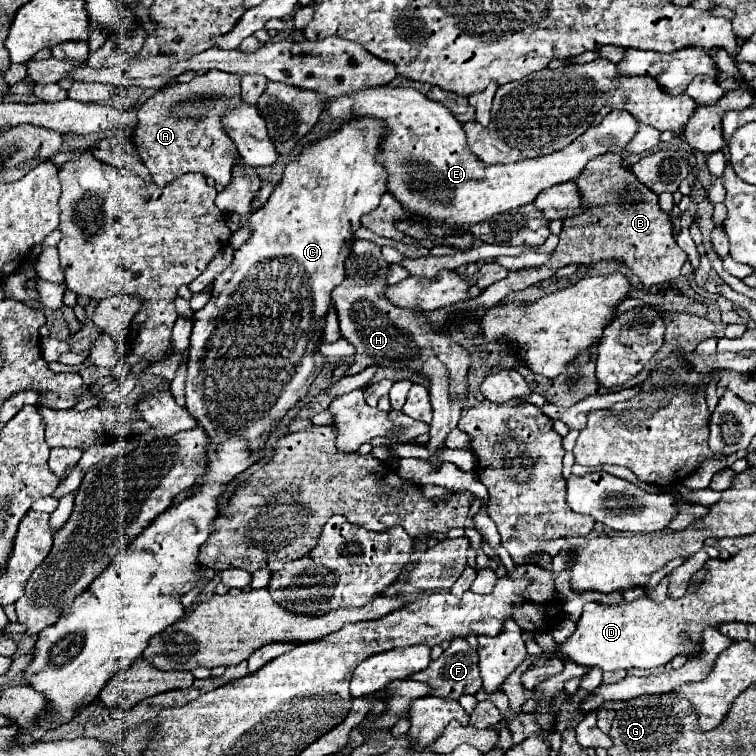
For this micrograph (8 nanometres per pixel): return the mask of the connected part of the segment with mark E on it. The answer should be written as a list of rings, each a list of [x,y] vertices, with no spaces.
[[[391,85],[363,87],[347,95],[325,99],[325,109],[333,123],[347,123],[349,119],[355,119],[355,117],[375,117],[377,121],[383,123],[387,133],[381,139],[381,147],[377,151],[377,163],[385,167],[387,183],[389,183],[387,191],[401,203],[405,213],[417,215],[423,221],[427,219],[429,223],[439,223],[439,225],[475,225],[491,219],[497,213],[505,213],[521,205],[533,203],[537,193],[541,193],[543,189],[553,187],[557,183],[573,181],[579,175],[579,171],[583,171],[589,159],[605,153],[623,153],[625,143],[629,143],[639,129],[639,119],[635,119],[627,111],[613,109],[603,117],[603,121],[597,127],[589,127],[581,137],[577,137],[571,145],[567,145],[561,151],[549,153],[545,157],[507,163],[507,165],[485,165],[471,151],[465,131],[461,129],[461,123],[447,111],[447,107],[427,99],[417,89],[391,87]]]

